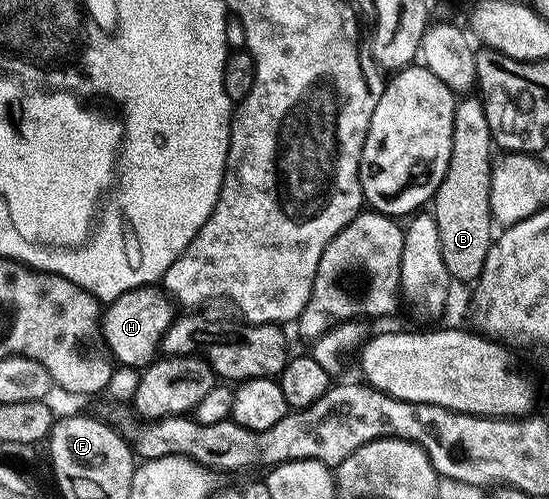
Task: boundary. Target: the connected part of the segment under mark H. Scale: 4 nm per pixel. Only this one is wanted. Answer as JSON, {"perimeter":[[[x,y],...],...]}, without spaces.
{"perimeter":[[[148,286],[129,290],[106,305],[101,316],[103,338],[108,351],[120,365],[142,370],[155,363],[161,352],[163,336],[177,315],[171,304],[172,297],[162,287]]]}

